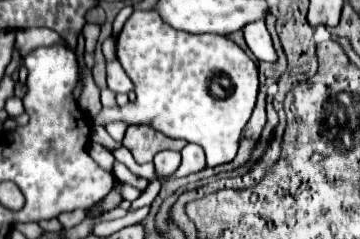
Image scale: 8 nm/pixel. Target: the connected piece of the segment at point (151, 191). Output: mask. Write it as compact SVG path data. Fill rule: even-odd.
M153 180L153 182L149 182L149 186L141 192L141 196L131 204L131 212L133 210L137 210L137 208L143 208L143 206L149 206L153 200L155 200L155 196L159 194L159 188L161 188L161 182L159 180Z

